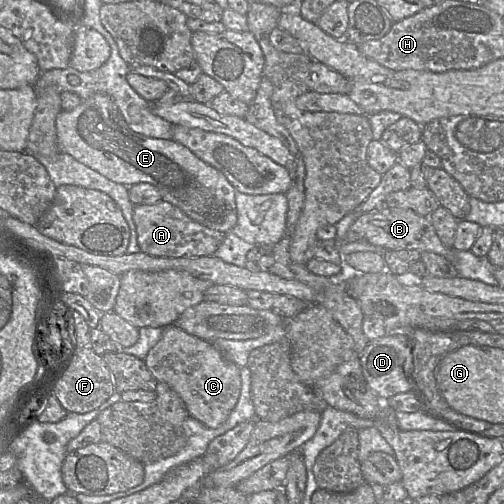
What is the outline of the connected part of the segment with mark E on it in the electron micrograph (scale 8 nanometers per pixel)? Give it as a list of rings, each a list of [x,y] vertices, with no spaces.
[[[97,94],[72,111],[62,110],[56,118],[56,134],[60,153],[72,156],[115,183],[152,184],[164,201],[177,206],[194,221],[224,234],[237,224],[236,190],[226,177],[174,140],[135,133],[107,94]]]

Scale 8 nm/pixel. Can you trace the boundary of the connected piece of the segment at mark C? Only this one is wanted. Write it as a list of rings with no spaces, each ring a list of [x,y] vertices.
[[[174,324],[163,328],[160,340],[149,350],[144,362],[158,382],[168,384],[179,395],[189,416],[208,428],[222,425],[238,401],[241,391],[240,368],[226,360],[213,343],[188,334]]]

